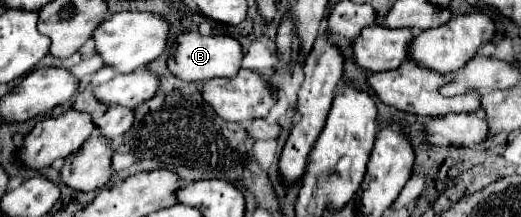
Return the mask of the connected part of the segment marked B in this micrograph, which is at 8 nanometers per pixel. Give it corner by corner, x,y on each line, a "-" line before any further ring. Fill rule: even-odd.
186,30
176,34
174,38
176,50
168,58
168,70
184,82
204,82
210,78
232,78
242,62
242,48
240,42
232,36
202,36
196,30

